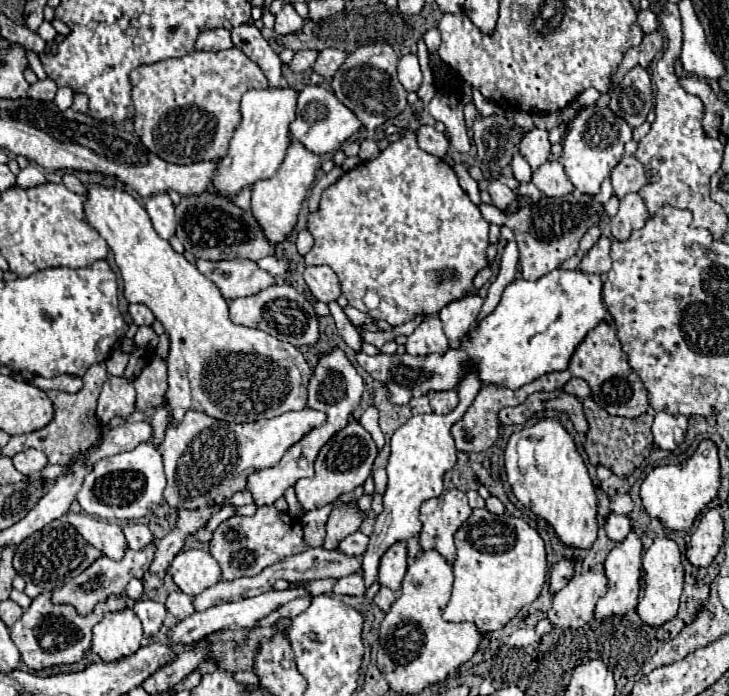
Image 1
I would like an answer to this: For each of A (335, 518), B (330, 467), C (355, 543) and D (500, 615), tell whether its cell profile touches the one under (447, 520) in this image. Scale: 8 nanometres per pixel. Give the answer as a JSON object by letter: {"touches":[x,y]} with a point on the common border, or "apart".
{"A":"apart","B":"apart","C":"apart","D":{"touches":[454,536]}}

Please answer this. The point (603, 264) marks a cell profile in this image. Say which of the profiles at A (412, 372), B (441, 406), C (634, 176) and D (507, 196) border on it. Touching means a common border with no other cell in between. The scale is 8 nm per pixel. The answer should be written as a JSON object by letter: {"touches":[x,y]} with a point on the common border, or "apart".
{"A":{"touches":[589,273]},"B":"apart","C":"apart","D":"apart"}

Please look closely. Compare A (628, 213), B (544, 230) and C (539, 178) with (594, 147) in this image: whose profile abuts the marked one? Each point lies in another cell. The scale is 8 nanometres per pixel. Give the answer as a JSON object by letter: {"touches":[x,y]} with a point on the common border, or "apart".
{"A":"apart","B":{"touches":[582,193]},"C":{"touches":[567,175]}}

